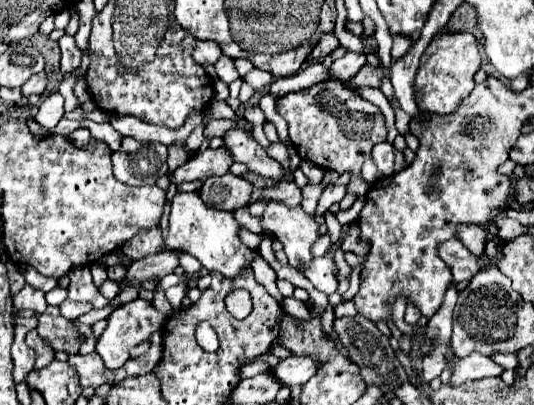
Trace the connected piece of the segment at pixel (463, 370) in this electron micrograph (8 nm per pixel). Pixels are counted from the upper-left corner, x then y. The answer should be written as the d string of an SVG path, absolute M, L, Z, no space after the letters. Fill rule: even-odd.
M448 348L444 358L450 364L454 362L452 364L452 376L450 376L452 386L460 386L468 380L478 380L478 378L486 378L486 376L500 376L504 372L502 366L492 362L488 356L482 356L480 352L472 352L464 358L458 358L452 352L452 348Z

